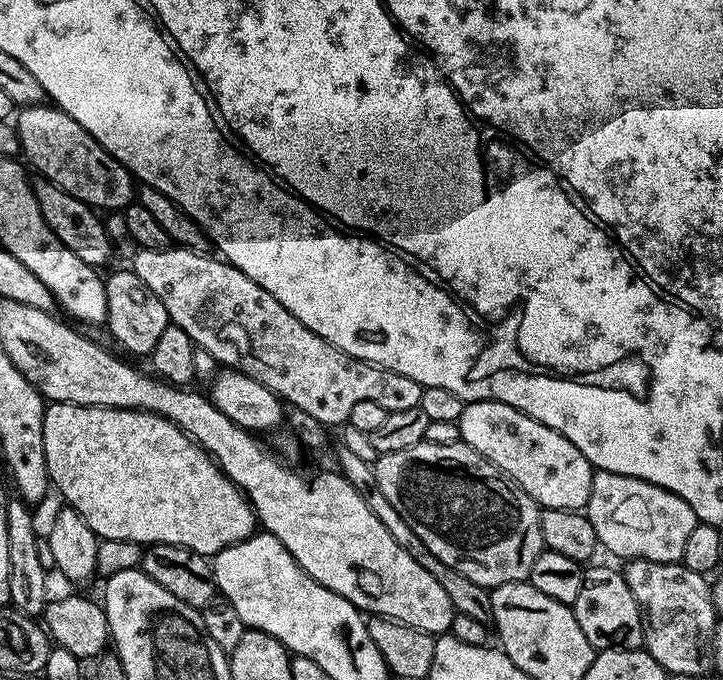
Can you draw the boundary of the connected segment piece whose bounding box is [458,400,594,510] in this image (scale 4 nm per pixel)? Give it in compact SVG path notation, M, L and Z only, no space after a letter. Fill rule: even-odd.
M501 400L465 403L458 423L461 441L498 466L541 509L587 509L594 469L582 450L562 434Z

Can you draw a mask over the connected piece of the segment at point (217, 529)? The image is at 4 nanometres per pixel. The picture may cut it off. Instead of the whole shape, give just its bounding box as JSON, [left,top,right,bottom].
[42,403,258,558]

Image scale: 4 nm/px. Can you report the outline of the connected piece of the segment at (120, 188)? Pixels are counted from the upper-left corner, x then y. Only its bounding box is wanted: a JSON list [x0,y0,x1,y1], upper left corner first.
[14,104,135,210]

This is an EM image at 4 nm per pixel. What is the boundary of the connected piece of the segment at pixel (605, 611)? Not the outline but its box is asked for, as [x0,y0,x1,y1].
[571,568,644,649]

